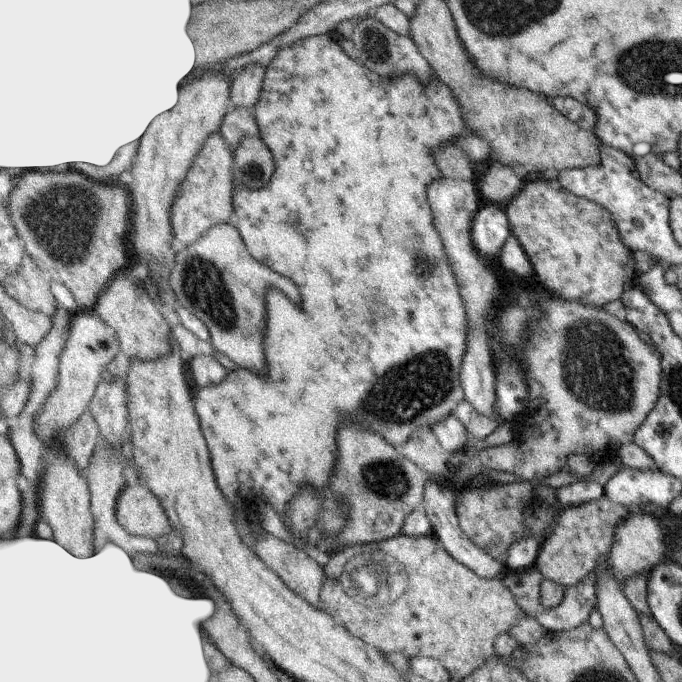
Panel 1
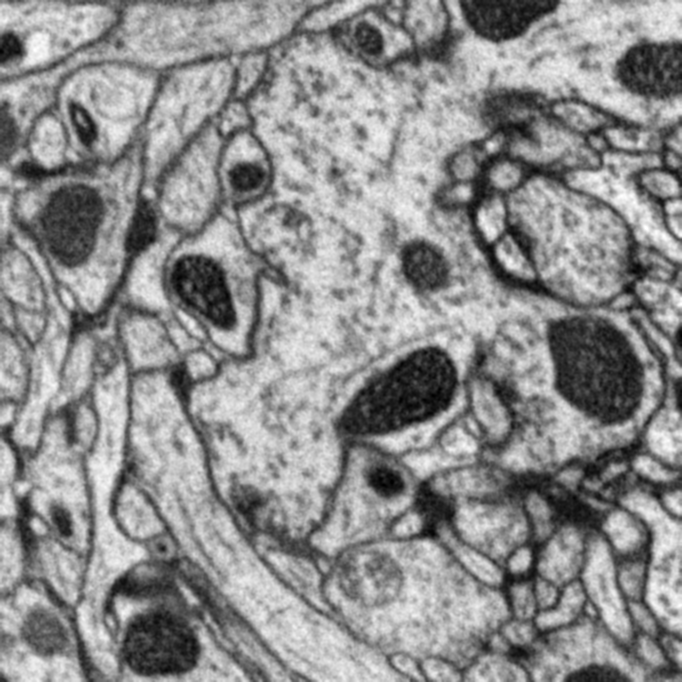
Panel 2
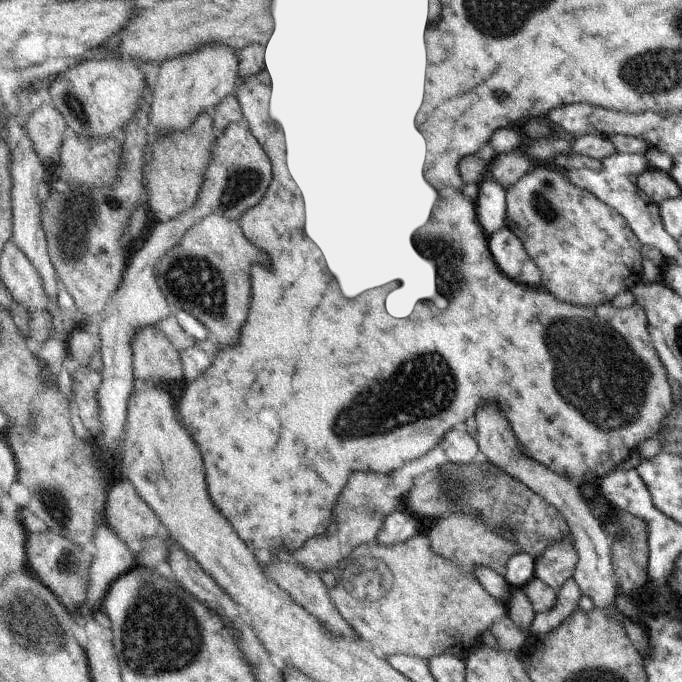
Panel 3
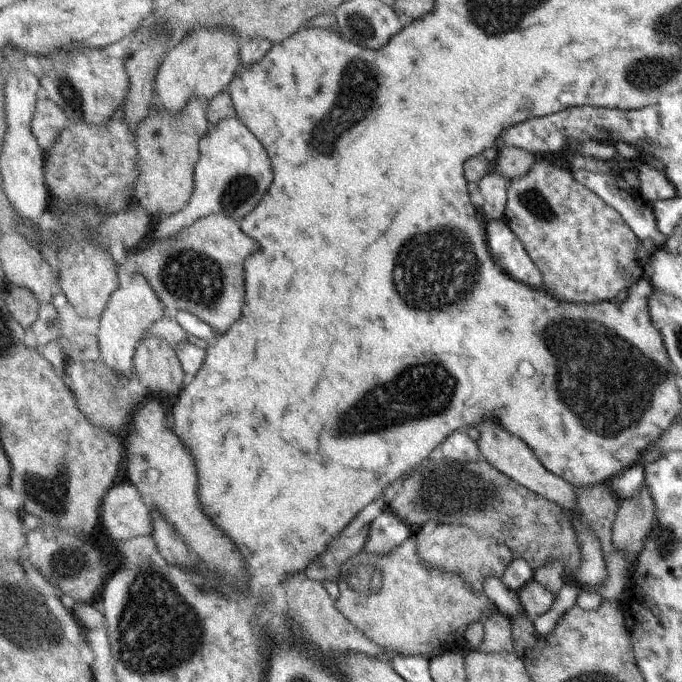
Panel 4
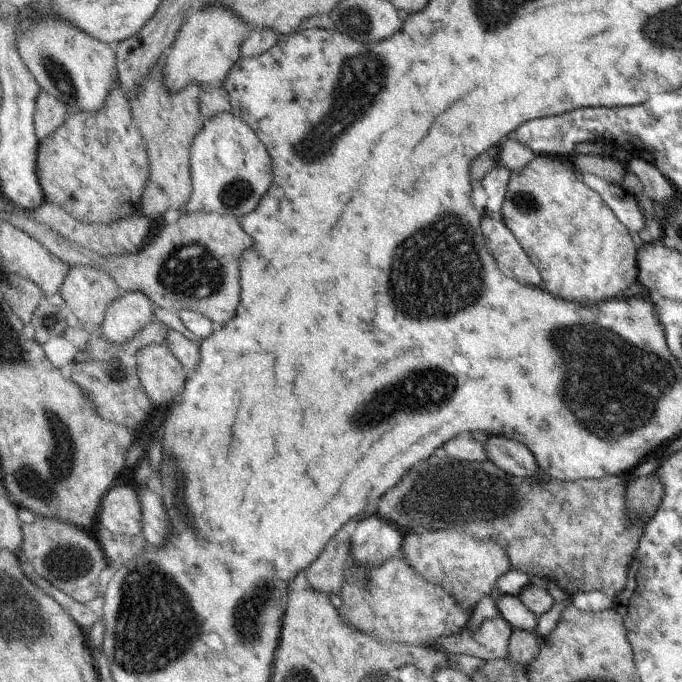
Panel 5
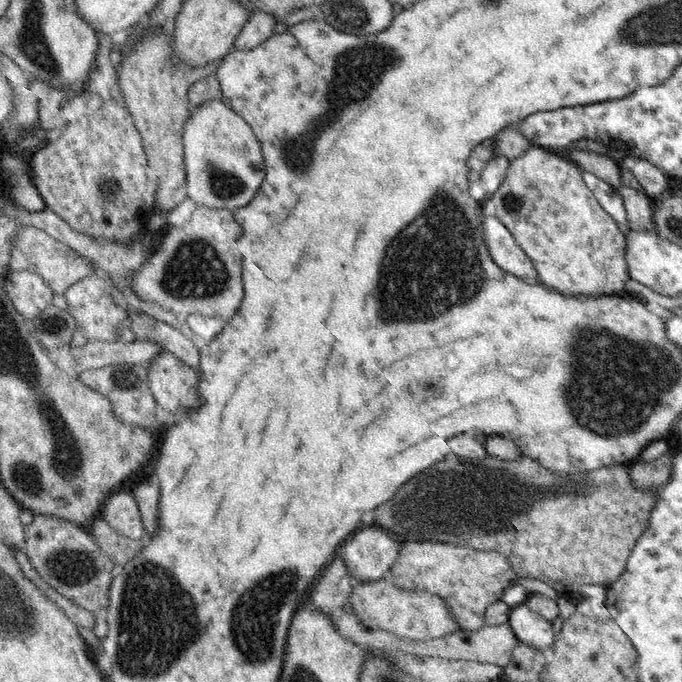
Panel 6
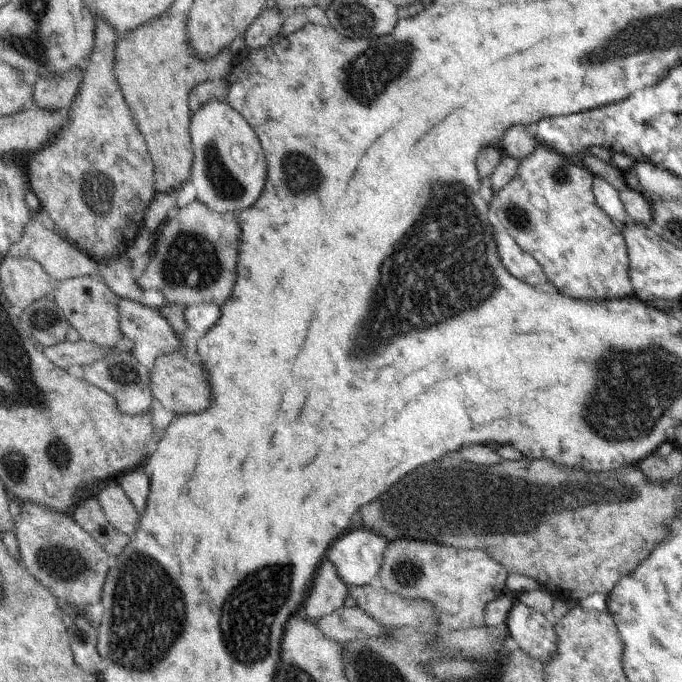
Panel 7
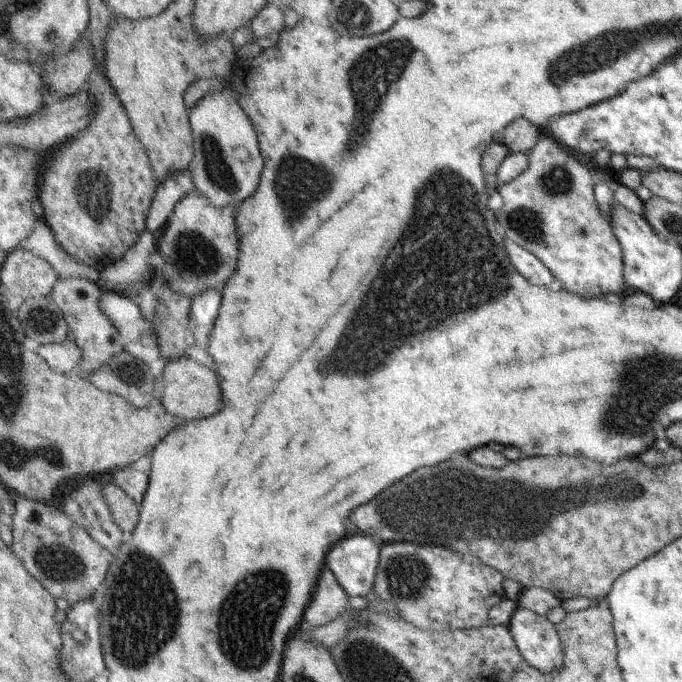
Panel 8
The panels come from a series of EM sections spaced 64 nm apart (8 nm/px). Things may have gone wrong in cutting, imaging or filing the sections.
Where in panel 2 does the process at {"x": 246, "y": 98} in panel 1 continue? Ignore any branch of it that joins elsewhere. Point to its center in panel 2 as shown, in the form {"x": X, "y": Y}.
{"x": 253, "y": 64}

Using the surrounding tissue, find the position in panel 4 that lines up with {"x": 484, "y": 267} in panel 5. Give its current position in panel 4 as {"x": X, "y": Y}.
{"x": 484, "y": 267}

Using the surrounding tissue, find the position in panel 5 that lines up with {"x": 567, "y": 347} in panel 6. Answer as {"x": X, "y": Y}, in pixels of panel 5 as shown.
{"x": 573, "y": 352}

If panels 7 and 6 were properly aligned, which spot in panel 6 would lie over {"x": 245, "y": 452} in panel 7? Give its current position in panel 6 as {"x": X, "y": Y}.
{"x": 251, "y": 457}

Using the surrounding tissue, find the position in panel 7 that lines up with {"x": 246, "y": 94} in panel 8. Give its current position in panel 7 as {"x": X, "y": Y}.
{"x": 246, "y": 94}

